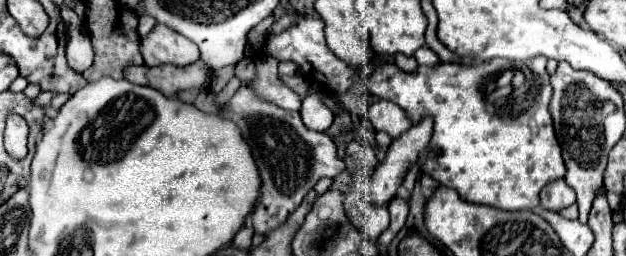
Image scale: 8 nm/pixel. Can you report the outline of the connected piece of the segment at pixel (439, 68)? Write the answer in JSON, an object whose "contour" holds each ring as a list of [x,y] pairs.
{"contour":[[[545,57],[527,61],[439,61],[433,67],[419,65],[415,71],[407,73],[401,71],[397,63],[383,63],[373,69],[373,73],[365,79],[365,84],[367,91],[375,97],[401,105],[413,125],[425,117],[433,119],[431,141],[427,149],[419,153],[417,161],[423,173],[431,175],[441,185],[455,189],[465,201],[491,205],[505,211],[519,211],[535,209],[539,205],[539,191],[549,181],[565,175],[561,147],[555,137],[549,111],[551,83],[545,65]]]}

